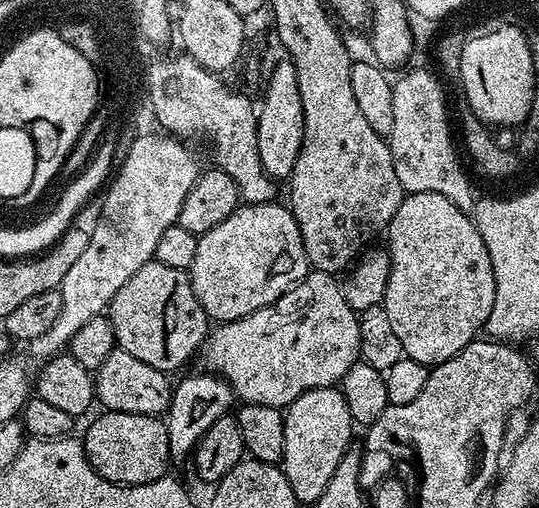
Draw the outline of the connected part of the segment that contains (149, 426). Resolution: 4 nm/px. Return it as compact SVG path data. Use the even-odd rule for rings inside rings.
M105 410L83 434L85 451L99 476L108 482L120 482L126 486L138 486L154 482L170 473L169 433L158 416L139 416L131 412Z

